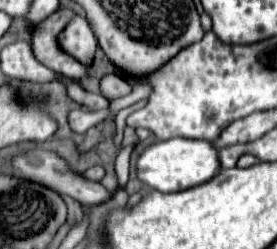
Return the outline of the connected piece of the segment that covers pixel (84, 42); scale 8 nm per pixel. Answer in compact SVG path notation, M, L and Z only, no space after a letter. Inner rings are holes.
M76 16L64 32L58 36L58 43L65 52L76 56L80 62L90 64L94 52L96 52L96 38L88 26L88 22L82 16Z

